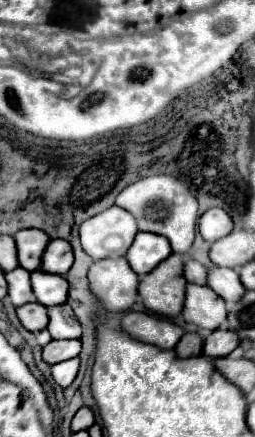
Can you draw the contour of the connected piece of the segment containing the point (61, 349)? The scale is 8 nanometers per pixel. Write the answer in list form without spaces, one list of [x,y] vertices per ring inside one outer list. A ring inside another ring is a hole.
[[[51,340],[43,348],[43,360],[47,364],[57,364],[63,360],[69,360],[73,356],[79,356],[81,342],[79,340]]]

